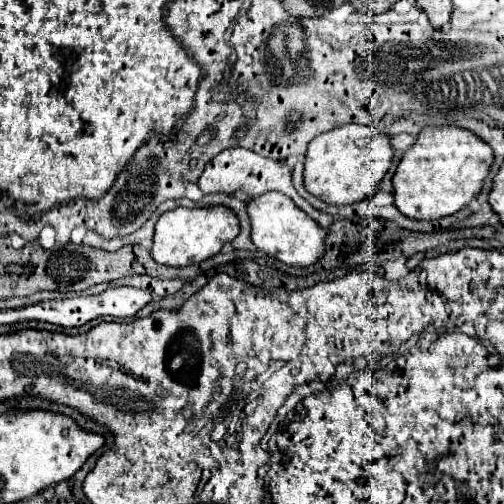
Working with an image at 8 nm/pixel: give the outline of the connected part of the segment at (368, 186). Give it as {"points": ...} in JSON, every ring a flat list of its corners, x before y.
{"points":[[345,124,309,142,303,170,305,190,333,206,347,206,371,198,387,174,393,158,389,136,363,124]]}

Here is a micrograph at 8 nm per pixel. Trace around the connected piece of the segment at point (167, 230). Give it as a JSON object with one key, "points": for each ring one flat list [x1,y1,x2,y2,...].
{"points":[[225,206,213,208,175,208,165,212,155,226,151,256,155,262,163,266,185,268,191,264,199,264,221,252,223,244,231,242,239,234,237,216]]}

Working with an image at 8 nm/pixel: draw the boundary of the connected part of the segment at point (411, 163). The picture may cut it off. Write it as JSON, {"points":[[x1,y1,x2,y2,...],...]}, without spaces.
{"points":[[425,126,419,132,415,144,403,154,395,170,395,206,403,216,411,220,437,220,453,216,479,194,491,164,491,148,469,130,457,126]]}

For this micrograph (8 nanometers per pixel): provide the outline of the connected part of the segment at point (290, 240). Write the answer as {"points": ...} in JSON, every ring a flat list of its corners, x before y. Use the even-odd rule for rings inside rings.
{"points":[[267,192,247,202,247,214,251,220,251,242,257,250,289,264,289,266,311,266,323,254,327,230,317,226,307,214,303,214,291,198,279,192]]}

